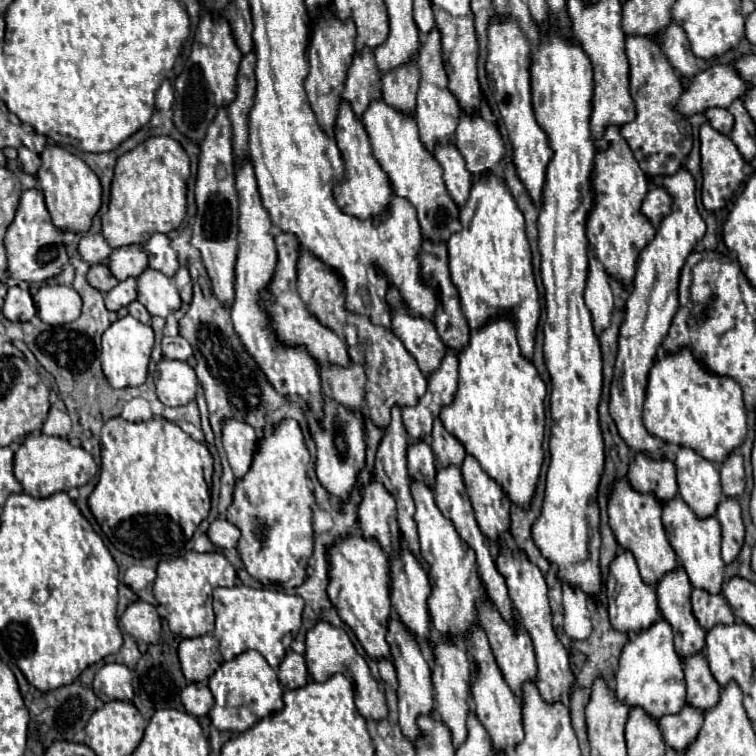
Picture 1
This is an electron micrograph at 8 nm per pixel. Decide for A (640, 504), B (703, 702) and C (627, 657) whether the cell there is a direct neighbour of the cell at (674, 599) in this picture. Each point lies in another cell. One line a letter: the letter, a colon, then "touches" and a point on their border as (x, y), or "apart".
A: touches (666, 572)
B: touches (692, 653)
C: touches (673, 636)

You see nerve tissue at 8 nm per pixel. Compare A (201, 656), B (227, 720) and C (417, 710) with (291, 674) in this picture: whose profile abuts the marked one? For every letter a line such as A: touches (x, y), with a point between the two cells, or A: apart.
A: apart
B: touches (279, 680)
C: apart

